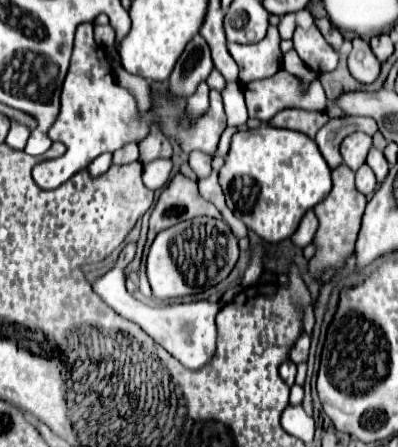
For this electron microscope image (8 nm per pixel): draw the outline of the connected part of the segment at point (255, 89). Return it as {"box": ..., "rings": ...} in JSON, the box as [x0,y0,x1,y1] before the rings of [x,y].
{"box":[244,69,328,123],"rings":[[[283,69],[278,75],[244,85],[244,97],[248,115],[252,119],[260,119],[262,123],[268,123],[282,109],[324,111],[328,105],[324,89],[318,81],[306,95],[300,95],[300,83],[296,83],[296,77]]]}

